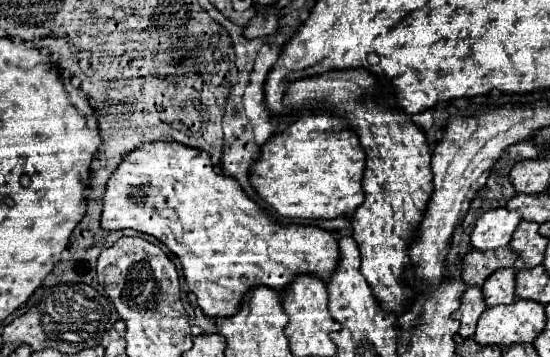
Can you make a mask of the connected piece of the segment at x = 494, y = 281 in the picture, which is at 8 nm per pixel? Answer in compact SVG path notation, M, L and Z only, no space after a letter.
M500 269L492 273L484 285L484 301L488 307L492 305L508 305L514 301L514 269Z

